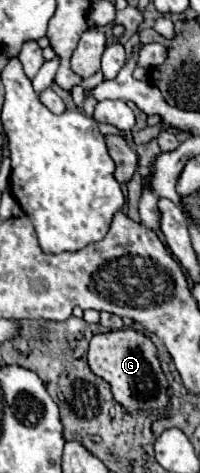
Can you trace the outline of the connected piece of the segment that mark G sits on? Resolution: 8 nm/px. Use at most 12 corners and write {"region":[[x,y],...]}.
{"region":[[123,328],[93,336],[89,366],[129,412],[167,406],[155,344]]}

